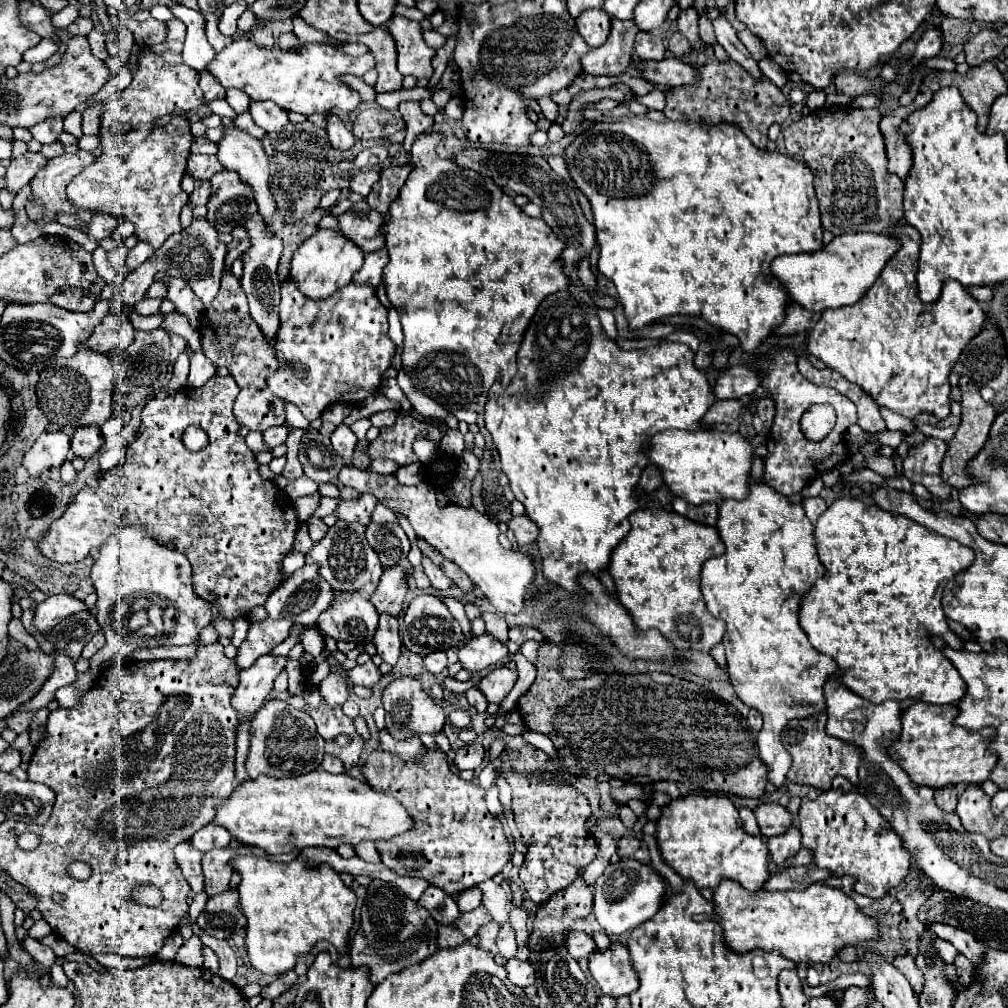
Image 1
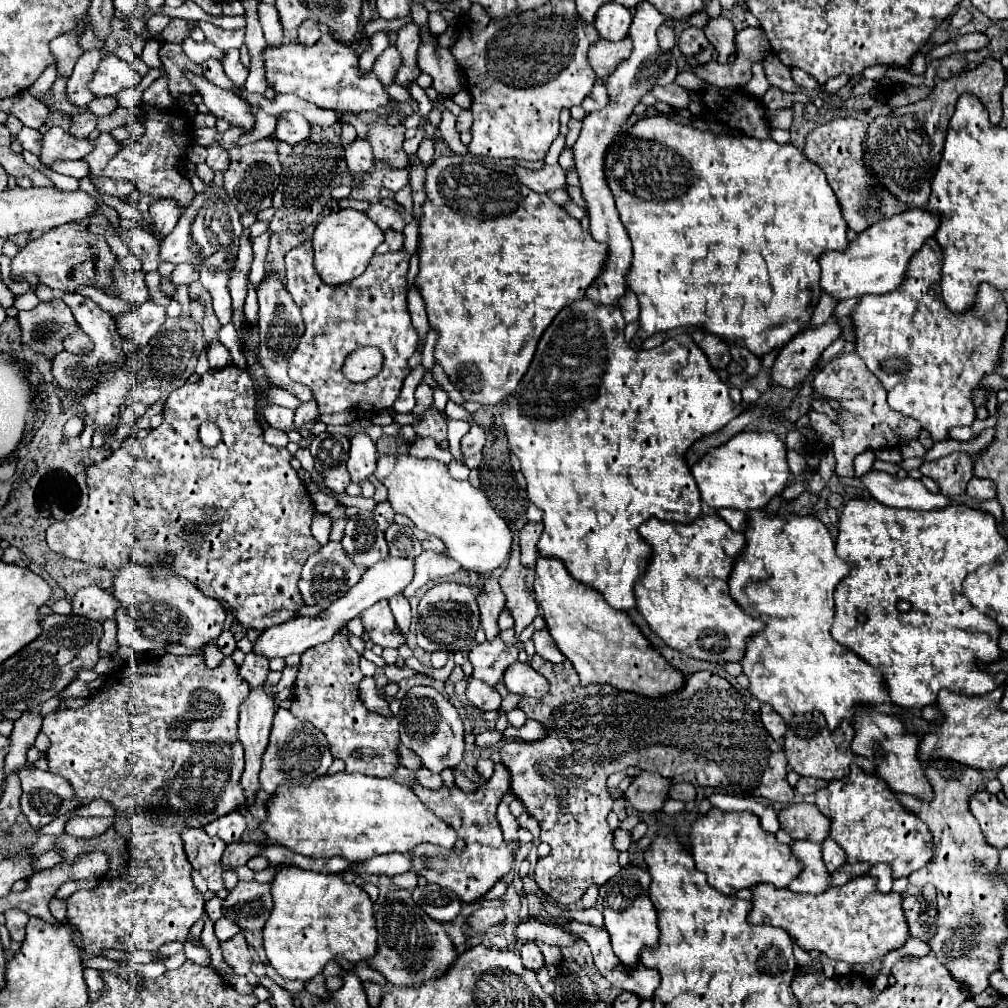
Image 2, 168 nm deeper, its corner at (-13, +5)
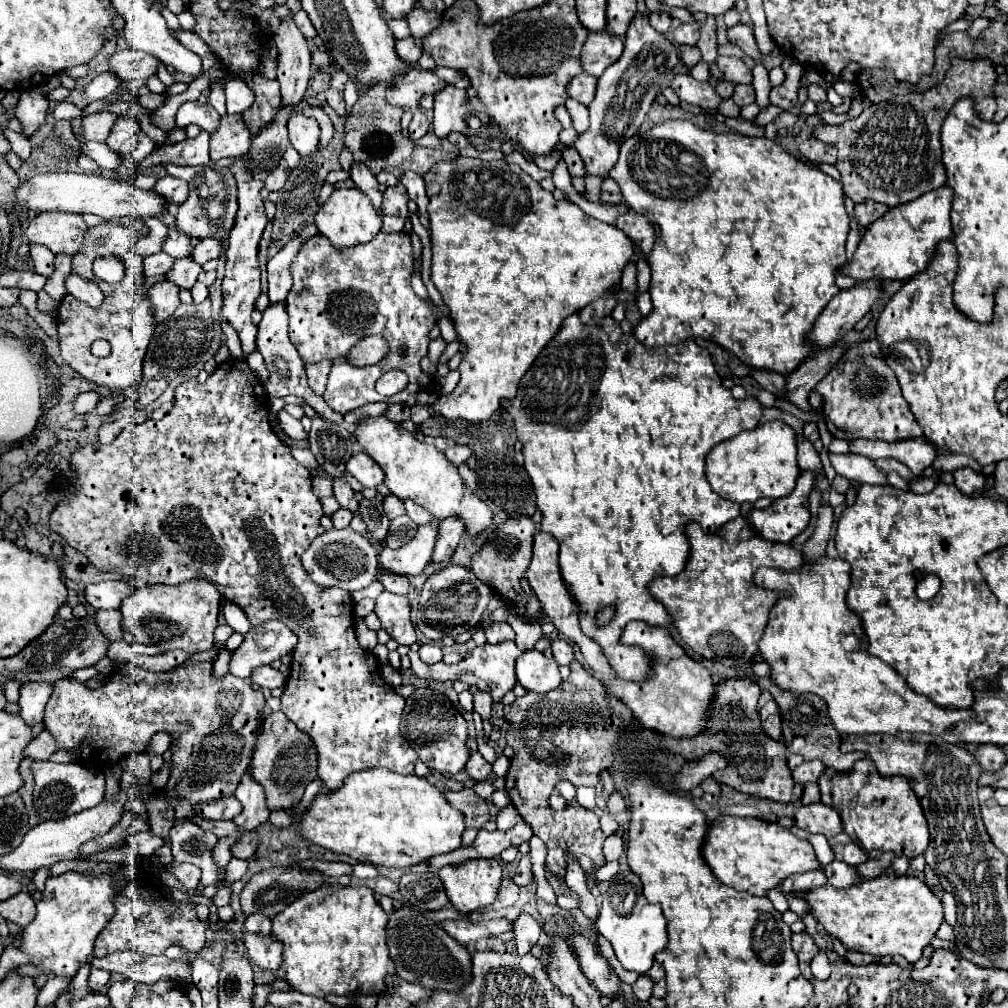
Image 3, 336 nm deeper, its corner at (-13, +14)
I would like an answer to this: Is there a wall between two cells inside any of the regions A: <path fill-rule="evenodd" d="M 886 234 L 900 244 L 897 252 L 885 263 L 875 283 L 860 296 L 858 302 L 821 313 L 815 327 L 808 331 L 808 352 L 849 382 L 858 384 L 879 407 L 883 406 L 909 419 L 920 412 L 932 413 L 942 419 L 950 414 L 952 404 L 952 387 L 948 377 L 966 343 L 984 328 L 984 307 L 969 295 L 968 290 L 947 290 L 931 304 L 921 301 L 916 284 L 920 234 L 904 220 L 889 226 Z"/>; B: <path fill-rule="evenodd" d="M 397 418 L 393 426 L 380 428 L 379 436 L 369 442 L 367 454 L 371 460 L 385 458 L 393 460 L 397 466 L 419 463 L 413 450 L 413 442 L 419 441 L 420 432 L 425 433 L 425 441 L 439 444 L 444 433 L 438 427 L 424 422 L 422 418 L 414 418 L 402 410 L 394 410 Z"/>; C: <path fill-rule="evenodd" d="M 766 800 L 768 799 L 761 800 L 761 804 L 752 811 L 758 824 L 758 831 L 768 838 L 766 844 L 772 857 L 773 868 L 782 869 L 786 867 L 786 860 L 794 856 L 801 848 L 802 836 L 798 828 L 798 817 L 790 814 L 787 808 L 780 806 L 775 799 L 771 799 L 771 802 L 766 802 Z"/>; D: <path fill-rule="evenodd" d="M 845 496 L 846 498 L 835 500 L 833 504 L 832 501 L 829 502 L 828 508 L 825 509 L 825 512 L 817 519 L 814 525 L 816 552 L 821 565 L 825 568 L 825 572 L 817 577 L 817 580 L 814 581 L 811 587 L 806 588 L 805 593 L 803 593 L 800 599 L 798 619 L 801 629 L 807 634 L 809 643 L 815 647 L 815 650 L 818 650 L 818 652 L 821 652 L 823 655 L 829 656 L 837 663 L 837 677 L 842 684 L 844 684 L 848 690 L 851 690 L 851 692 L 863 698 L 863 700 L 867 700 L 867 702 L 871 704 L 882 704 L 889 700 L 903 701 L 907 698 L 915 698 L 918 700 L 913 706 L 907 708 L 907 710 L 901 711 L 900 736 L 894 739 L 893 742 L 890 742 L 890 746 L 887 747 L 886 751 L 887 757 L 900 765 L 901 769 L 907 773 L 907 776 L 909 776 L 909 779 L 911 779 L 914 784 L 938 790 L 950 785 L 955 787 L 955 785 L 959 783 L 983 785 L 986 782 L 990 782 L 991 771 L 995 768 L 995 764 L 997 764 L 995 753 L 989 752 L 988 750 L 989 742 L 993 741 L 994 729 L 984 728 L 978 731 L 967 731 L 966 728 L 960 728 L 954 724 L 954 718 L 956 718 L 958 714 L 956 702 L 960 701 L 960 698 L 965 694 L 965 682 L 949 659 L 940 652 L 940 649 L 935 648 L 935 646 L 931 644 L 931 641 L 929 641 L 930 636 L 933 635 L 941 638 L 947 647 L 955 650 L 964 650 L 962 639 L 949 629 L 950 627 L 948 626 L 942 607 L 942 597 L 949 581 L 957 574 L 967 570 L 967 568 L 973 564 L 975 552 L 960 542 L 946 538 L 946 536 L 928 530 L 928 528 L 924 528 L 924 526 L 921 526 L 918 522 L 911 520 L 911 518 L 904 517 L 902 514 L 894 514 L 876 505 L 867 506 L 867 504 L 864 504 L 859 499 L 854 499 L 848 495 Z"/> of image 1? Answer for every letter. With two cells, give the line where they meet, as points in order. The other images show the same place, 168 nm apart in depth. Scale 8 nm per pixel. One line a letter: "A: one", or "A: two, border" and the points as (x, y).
A: one
B: one
C: two, border (792, 815), (791, 821), (784, 830), (768, 838)
D: two, border (918, 700), (935, 704), (955, 703)

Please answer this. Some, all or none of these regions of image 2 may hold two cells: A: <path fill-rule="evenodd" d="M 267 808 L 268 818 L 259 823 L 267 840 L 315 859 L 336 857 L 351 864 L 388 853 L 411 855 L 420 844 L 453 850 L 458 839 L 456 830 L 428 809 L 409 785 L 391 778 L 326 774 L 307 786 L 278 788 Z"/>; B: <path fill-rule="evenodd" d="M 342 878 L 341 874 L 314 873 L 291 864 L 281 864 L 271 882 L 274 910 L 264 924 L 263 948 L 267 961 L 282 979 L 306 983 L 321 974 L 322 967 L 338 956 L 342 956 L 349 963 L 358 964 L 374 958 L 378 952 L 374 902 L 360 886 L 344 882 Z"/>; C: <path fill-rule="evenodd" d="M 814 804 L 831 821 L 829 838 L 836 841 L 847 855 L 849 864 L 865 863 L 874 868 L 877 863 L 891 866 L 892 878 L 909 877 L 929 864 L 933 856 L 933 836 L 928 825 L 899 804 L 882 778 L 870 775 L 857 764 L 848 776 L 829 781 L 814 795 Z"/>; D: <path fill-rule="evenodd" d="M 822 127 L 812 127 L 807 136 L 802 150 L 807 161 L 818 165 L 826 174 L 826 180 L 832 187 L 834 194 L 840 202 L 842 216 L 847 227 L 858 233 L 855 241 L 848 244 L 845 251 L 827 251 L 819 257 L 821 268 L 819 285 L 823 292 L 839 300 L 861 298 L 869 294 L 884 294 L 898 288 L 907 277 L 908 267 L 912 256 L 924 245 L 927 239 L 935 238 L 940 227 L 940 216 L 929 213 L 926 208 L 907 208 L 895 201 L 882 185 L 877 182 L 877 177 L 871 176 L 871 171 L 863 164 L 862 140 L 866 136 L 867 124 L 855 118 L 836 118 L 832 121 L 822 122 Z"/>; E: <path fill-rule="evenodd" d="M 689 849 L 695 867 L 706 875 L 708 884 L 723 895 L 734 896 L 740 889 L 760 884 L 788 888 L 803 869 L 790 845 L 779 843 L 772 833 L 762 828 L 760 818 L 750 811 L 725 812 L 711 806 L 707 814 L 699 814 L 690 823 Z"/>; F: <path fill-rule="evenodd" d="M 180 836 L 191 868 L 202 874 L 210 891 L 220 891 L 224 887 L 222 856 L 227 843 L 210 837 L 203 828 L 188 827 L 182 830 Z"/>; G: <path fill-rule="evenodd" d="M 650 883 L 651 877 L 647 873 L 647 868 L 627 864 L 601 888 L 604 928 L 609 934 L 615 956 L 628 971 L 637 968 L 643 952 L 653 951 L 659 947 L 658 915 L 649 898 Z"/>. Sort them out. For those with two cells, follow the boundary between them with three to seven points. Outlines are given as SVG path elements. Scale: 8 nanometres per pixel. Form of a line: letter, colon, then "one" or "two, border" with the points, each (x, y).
A: one
B: one
C: one
D: two, border (907, 208), (888, 218), (872, 223), (858, 234)
E: one
F: one
G: one

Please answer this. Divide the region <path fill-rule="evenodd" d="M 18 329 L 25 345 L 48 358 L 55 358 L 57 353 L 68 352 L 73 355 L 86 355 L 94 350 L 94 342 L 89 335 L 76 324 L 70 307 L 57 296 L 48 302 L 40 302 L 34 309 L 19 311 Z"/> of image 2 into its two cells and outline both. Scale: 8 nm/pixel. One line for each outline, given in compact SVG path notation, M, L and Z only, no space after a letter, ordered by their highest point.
M59 296L29 311L19 311L17 322L24 344L51 359L65 352L63 341L75 331L76 324L72 310Z
M75 324L75 331L72 332L66 340L63 341L65 352L72 353L73 355L86 355L94 350L94 342L90 339L89 335Z

